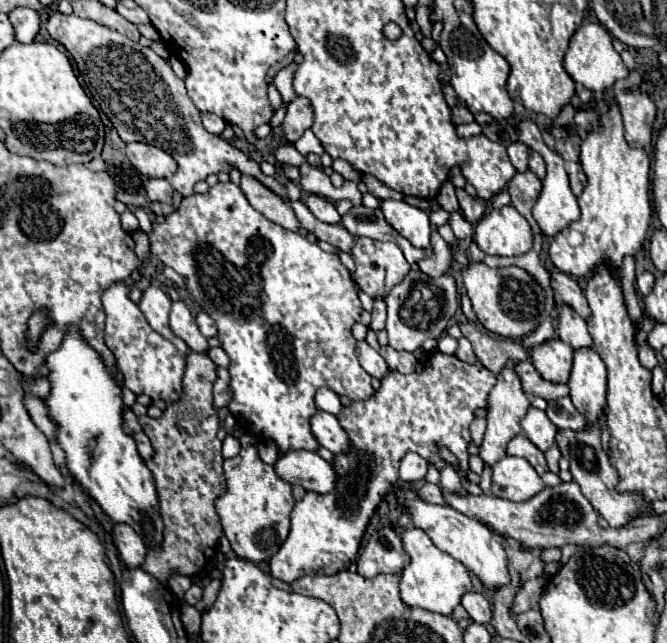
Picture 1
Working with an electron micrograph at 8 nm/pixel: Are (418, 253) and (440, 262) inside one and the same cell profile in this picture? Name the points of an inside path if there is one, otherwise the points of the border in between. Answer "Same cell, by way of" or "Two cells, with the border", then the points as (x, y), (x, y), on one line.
Two cells, with the border (418, 263), (420, 262), (420, 260), (428, 259), (429, 257), (433, 256), (433, 248), (430, 245)

